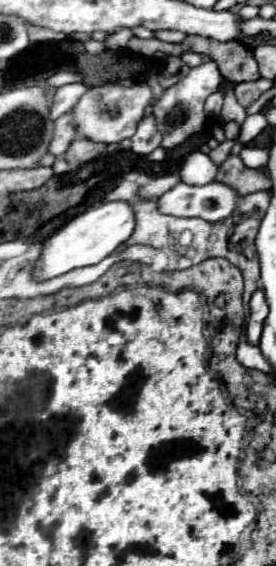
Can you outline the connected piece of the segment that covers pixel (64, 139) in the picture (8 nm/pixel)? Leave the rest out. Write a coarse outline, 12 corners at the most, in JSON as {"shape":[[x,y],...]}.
{"shape":[[72,115],[54,123],[50,155],[62,155],[74,139]]}

